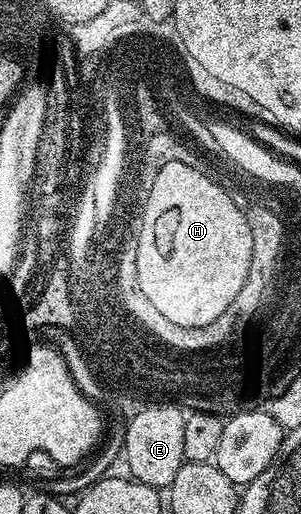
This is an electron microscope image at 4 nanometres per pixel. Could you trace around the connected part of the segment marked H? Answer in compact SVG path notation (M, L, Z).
M180 161L170 162L169 165L163 166L153 180L153 186L150 189L149 197L146 198L141 214L141 233L135 238L134 260L136 258L136 264L134 264L134 271L138 274L142 294L146 294L147 298L150 298L150 303L155 305L163 317L170 318L171 321L178 322L181 326L205 327L207 323L214 322L234 302L234 298L239 296L239 292L247 280L251 262L250 226L247 225L245 209L239 208L232 199L234 199L233 193L220 188L212 180L203 179L194 169Z

